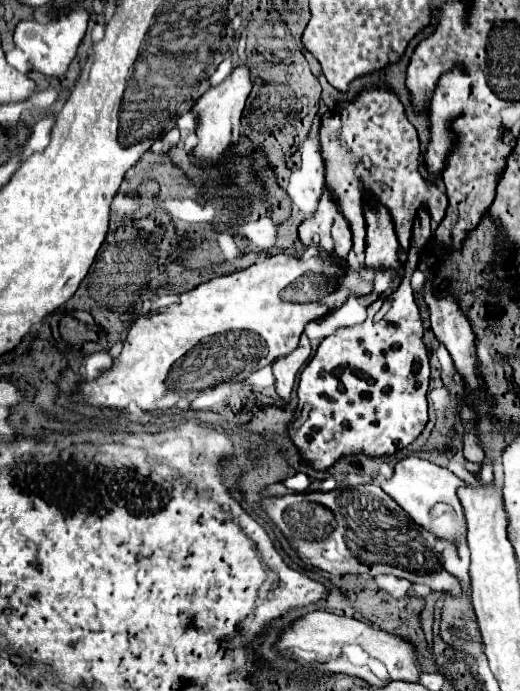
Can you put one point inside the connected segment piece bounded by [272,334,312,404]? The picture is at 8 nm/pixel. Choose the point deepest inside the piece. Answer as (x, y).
(285, 369)

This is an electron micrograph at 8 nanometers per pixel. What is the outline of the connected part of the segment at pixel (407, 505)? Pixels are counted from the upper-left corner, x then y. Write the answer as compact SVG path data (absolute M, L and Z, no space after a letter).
M408 456L398 462L398 470L394 470L392 478L384 480L380 486L388 496L392 496L392 500L396 500L412 516L412 520L416 520L416 524L424 526L426 530L430 530L436 536L450 540L452 544L458 544L456 534L460 530L464 530L464 526L462 526L464 512L462 512L462 504L456 496L456 490L464 484L466 482L460 480L458 476L454 476L450 470L446 470L430 460L424 460L420 456Z

